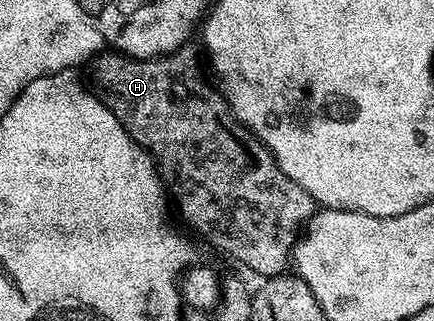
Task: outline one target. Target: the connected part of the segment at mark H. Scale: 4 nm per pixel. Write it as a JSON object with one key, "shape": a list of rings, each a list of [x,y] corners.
{"shape":[[[191,44],[181,46],[171,54],[164,54],[162,58],[129,58],[127,55],[118,52],[104,52],[98,55],[89,66],[92,82],[90,85],[93,87],[93,93],[99,101],[105,104],[105,108],[109,108],[109,112],[113,112],[113,116],[117,116],[117,120],[125,128],[125,132],[129,132],[131,139],[138,146],[142,146],[154,158],[155,167],[159,170],[159,177],[162,178],[164,186],[169,191],[174,205],[175,202],[179,205],[180,216],[201,237],[208,238],[221,253],[228,254],[233,261],[240,262],[245,269],[252,270],[255,274],[263,274],[261,276],[264,279],[282,275],[292,261],[295,243],[298,242],[300,234],[303,233],[307,223],[310,222],[312,216],[317,212],[317,203],[313,200],[313,196],[309,196],[309,192],[305,192],[305,188],[301,188],[301,184],[289,180],[289,176],[285,176],[285,172],[281,172],[281,168],[275,163],[275,158],[267,151],[266,146],[247,127],[236,120],[229,108],[229,104],[209,81],[205,70],[205,75],[203,75],[203,70],[199,67],[199,58],[201,62],[200,51],[198,49],[195,51],[193,47],[194,45]]]}

